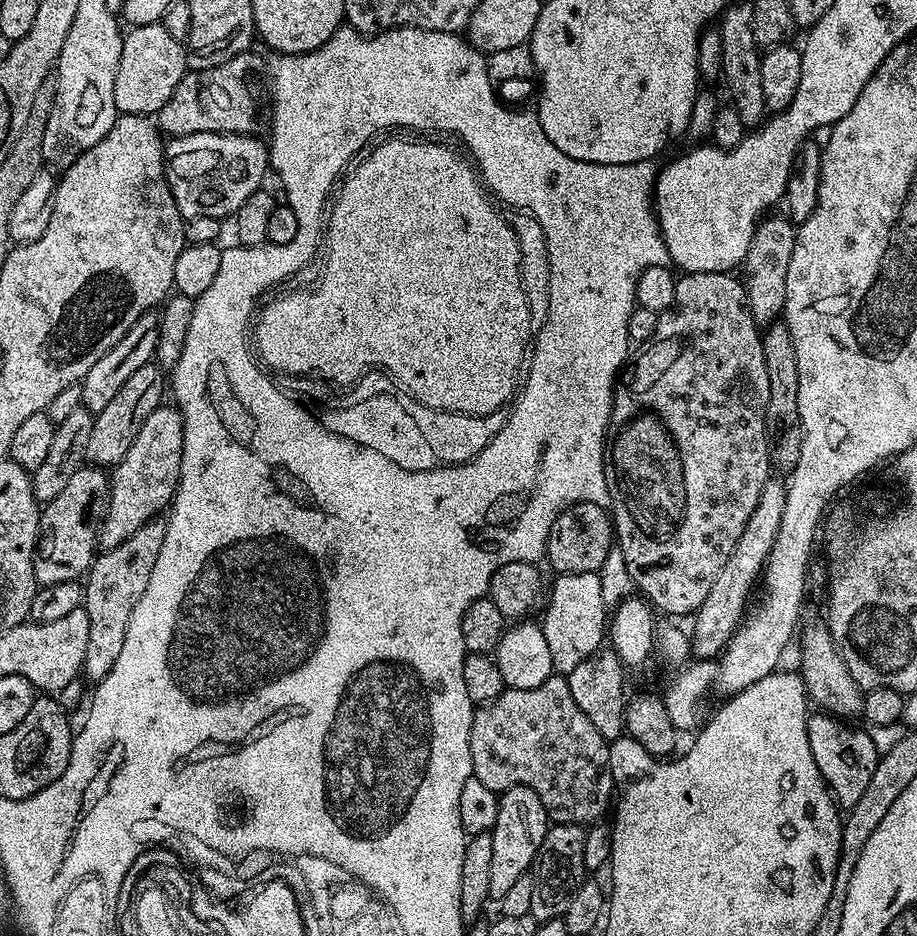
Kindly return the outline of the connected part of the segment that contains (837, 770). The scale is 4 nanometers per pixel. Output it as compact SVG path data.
M812 714L808 717L808 737L810 750L814 754L814 762L818 762L818 770L829 789L840 788L841 796L838 796L838 800L844 806L851 806L858 802L862 789L860 772L870 773L878 759L876 747L868 731L863 727L851 728L848 724L851 723L831 714Z

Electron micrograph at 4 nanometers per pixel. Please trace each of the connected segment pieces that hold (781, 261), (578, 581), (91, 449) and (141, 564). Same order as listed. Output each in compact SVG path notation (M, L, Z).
M785 217L769 218L761 219L742 265L743 271L748 271L746 287L750 314L754 322L761 326L779 321L784 315L786 274L790 271L790 257L794 254L797 230L797 225Z
M588 572L558 576L550 594L550 606L541 621L541 628L549 647L552 669L567 676L575 666L584 662L590 654L599 651L608 626L608 607L604 599L588 596Z
M149 362L122 385L122 390L114 394L114 398L101 410L95 413L94 430L90 430L90 442L86 446L86 460L89 465L105 470L118 465L126 458L126 450L134 446L134 438L138 438L138 430L142 430L142 422L150 418L155 408L161 407L160 400L166 396L166 372L159 364Z
M163 519L147 520L126 542L101 551L92 561L92 567L83 581L84 603L82 605L86 618L90 618L90 638L86 642L86 658L83 675L89 676L92 682L99 682L114 670L114 662L118 662L118 653L122 650L122 642L126 642L126 626L130 626L130 614L134 614L134 606L138 606L138 598L150 583L150 574L154 571L154 562L158 562L158 554L162 551L162 542L166 542L166 523Z

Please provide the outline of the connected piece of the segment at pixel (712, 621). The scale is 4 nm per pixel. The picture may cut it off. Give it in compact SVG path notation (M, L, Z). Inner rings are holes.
M769 478L766 486L762 486L762 498L754 508L754 514L750 514L750 522L746 524L742 538L738 538L738 546L734 546L734 554L726 558L726 566L722 566L714 586L710 586L702 606L694 613L690 639L691 655L695 659L715 661L728 647L728 641L745 619L746 611L750 606L748 595L751 594L752 587L761 579L770 550L774 550L774 538L778 536L782 510L786 507L786 492L787 487L783 479Z

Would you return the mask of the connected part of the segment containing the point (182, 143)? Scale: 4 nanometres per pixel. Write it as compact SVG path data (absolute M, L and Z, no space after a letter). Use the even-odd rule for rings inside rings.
M225 132L190 134L169 139L166 144L166 179L176 205L185 221L195 216L231 217L250 198L261 191L264 175L270 172L270 152L265 141L255 136L239 136Z

